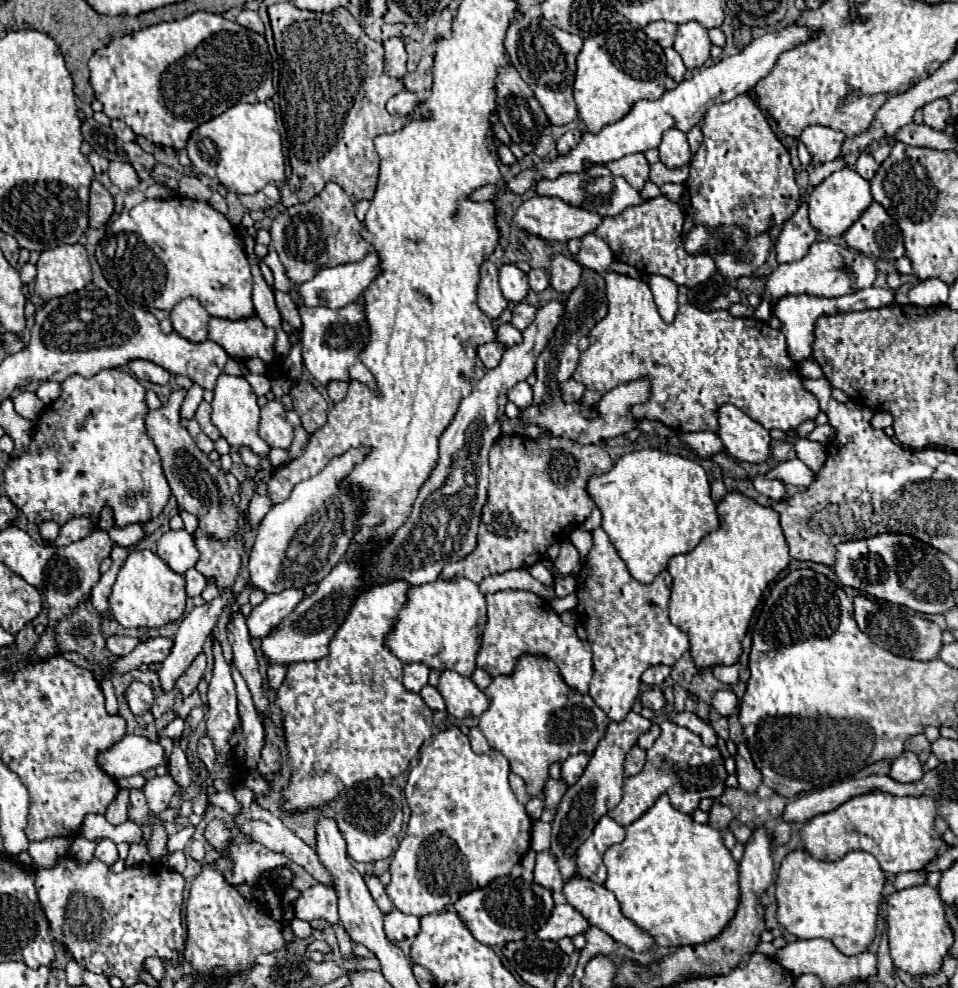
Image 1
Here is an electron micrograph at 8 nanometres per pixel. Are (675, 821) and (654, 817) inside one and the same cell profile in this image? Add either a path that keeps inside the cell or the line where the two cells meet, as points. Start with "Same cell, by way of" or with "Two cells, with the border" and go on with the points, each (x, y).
Same cell, by way of (664, 820)

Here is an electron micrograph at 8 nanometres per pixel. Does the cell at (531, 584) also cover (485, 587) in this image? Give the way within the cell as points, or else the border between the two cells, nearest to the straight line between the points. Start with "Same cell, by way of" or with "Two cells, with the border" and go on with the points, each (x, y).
Same cell, by way of (527, 584)

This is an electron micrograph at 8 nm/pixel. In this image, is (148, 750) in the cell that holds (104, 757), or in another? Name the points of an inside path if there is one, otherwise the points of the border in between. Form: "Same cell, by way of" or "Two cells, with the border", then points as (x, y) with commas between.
Same cell, by way of (126, 750)

